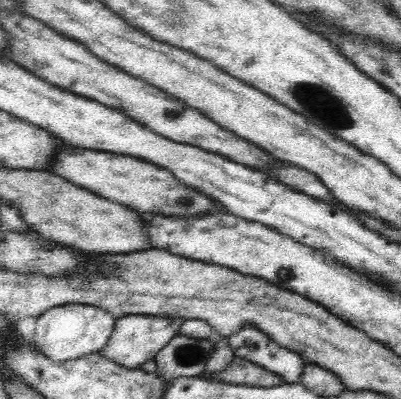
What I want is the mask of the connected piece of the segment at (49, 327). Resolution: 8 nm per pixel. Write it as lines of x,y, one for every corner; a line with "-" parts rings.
67,304
57,306
38,316
32,338
32,347
52,364
62,364
96,354
106,346
114,323
117,321
108,311
95,306

